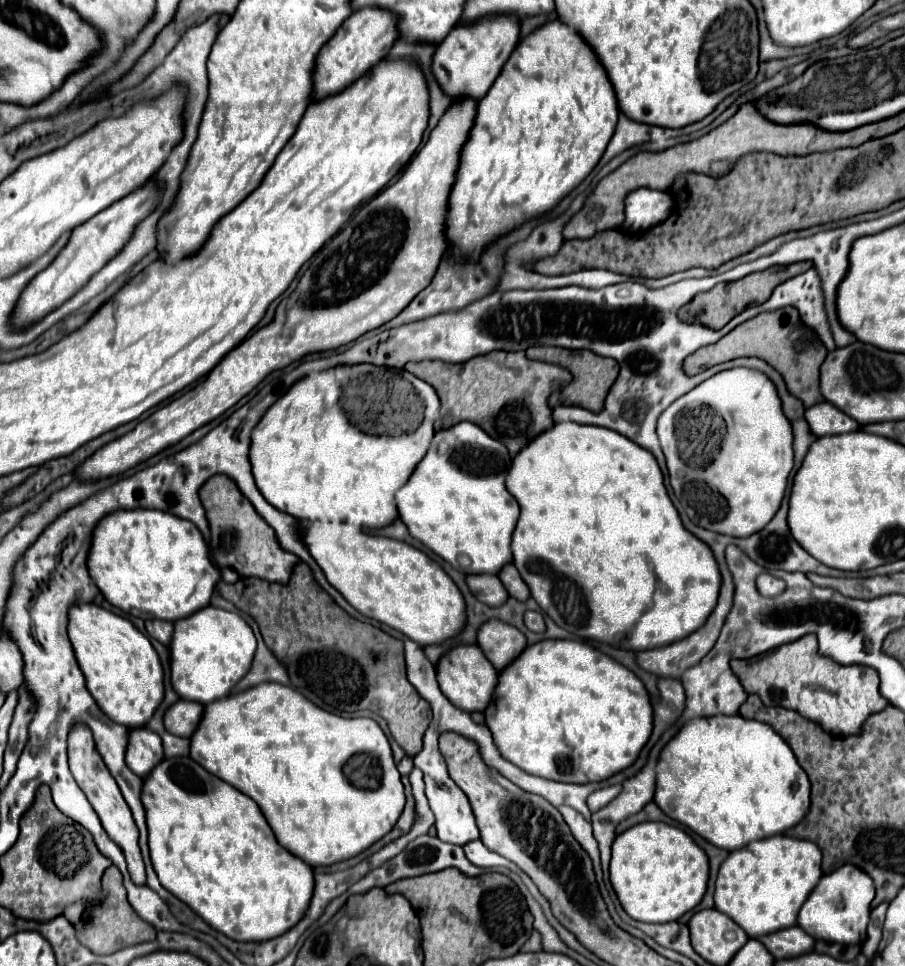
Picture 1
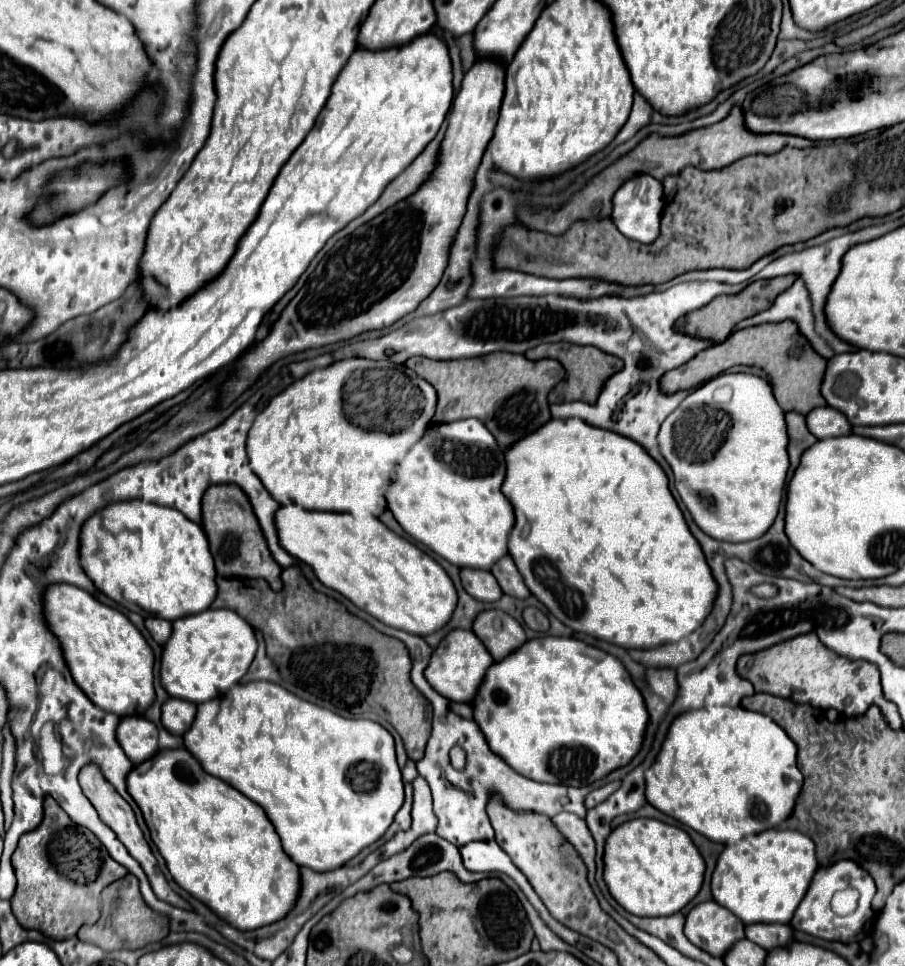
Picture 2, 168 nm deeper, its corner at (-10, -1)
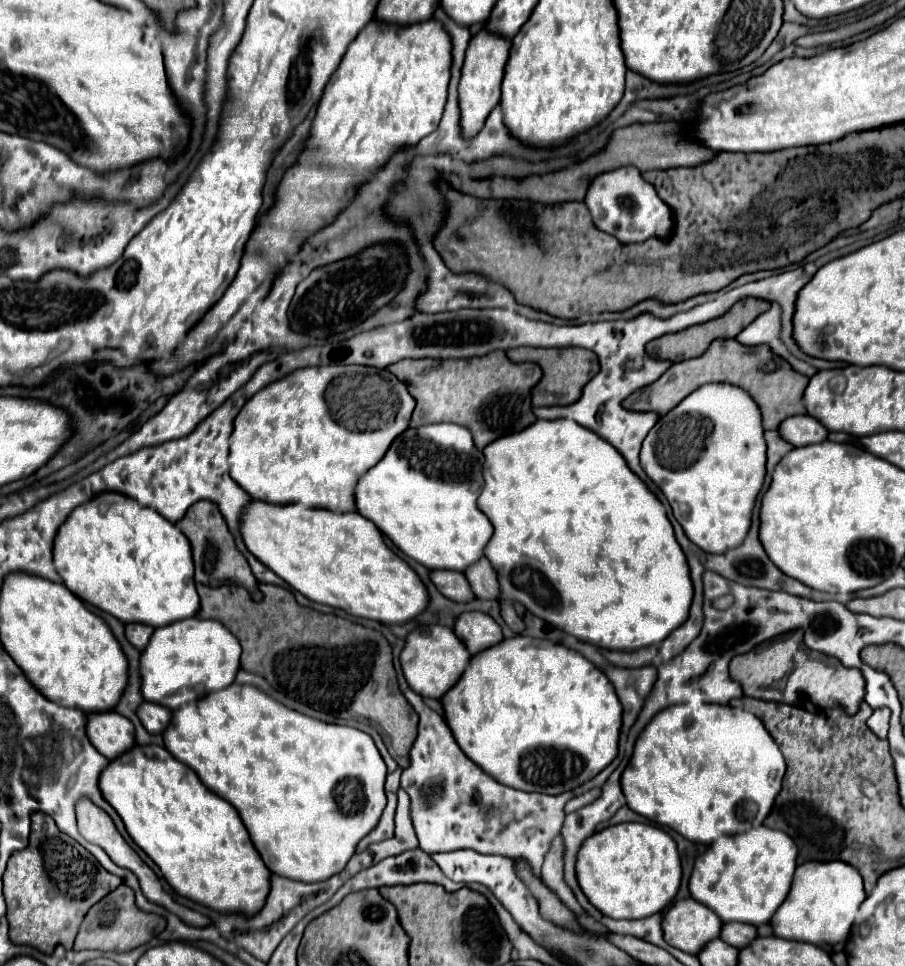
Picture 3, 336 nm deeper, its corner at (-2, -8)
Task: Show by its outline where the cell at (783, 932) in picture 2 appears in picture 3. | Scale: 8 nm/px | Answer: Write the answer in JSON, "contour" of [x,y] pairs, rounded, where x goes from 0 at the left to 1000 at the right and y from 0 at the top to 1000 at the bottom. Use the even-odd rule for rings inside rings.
{"contour":[[[804,954],[804,957],[798,959],[796,971],[802,977],[807,977],[807,979],[818,983],[818,981],[822,981],[824,977],[829,977],[829,975],[833,975],[838,971],[838,963],[831,957],[811,957],[811,954]]]}

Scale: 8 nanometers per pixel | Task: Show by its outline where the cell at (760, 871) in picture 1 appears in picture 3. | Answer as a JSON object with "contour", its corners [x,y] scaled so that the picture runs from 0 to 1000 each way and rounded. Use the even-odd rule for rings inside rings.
{"contour":[[[840,855],[820,863],[796,865],[769,888],[762,909],[762,925],[767,932],[789,942],[798,954],[846,957],[873,923],[880,888],[882,878],[877,870],[862,859]]]}

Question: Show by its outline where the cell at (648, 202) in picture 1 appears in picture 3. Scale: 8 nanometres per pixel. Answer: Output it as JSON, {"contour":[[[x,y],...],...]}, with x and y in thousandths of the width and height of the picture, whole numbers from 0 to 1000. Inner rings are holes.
{"contour":[[[690,172],[659,182],[648,201],[648,213],[652,215],[656,232],[665,240],[681,244],[687,253],[707,253],[718,244],[736,246],[743,240],[740,215],[727,205],[723,193],[716,190],[701,172]]]}

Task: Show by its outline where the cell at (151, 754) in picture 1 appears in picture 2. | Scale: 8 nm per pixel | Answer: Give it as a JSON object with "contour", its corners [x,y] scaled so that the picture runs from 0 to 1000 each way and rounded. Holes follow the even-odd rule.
{"contour":[[[133,742],[128,765],[148,792],[161,788],[175,777],[175,755],[161,742]]]}

